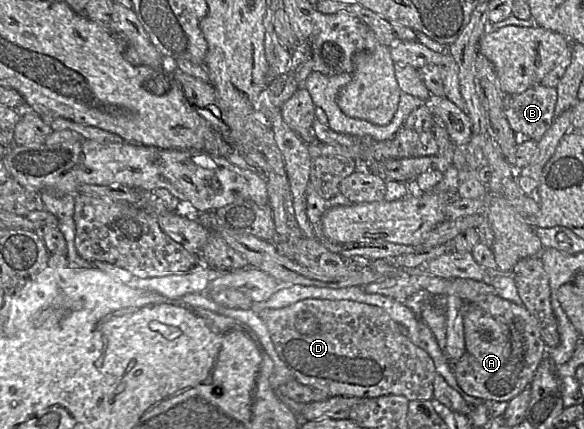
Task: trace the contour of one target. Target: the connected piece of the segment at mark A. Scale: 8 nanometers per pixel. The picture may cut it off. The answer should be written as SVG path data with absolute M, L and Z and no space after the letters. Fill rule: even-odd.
M539 257L519 261L509 273L513 278L522 305L498 295L489 295L477 303L464 302L463 329L466 353L452 363L455 378L464 394L482 400L509 402L527 389L541 361L559 344L558 322L551 304L551 288L547 272Z

